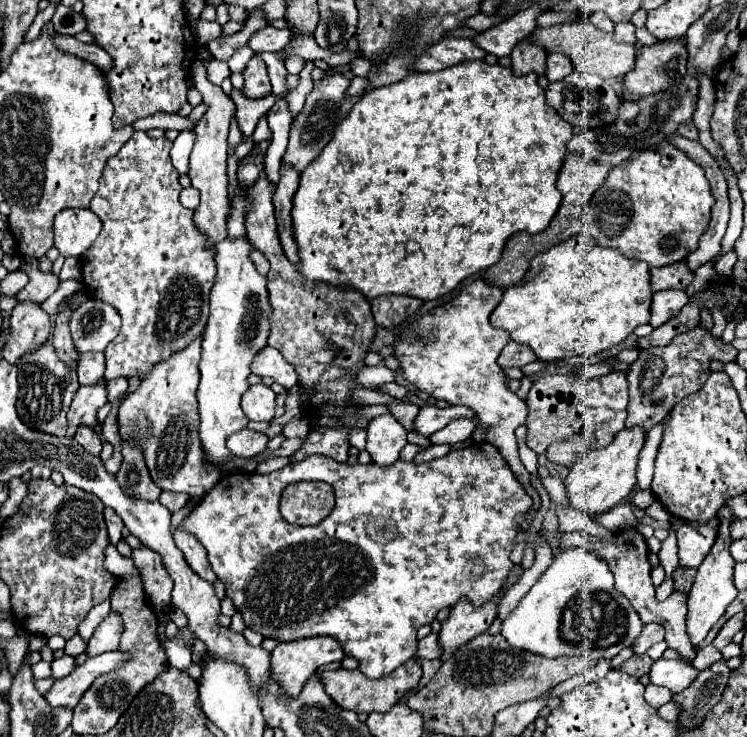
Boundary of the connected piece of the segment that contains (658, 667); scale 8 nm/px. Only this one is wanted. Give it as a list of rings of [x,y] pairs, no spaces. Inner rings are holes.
[[[658,659],[650,667],[650,683],[668,687],[672,693],[680,693],[686,689],[698,675],[692,663],[684,663],[684,659]]]

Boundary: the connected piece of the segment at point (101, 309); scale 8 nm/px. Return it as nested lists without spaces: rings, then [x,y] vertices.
[[[88,299],[70,315],[68,325],[78,353],[104,351],[120,331],[120,315],[114,307]]]

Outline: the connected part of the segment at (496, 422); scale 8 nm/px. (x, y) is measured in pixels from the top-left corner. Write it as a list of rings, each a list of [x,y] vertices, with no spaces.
[[[482,277],[476,279],[474,283],[466,285],[450,303],[444,303],[414,319],[398,335],[394,347],[402,369],[406,371],[404,377],[436,401],[474,409],[482,425],[488,429],[488,443],[498,447],[520,483],[530,483],[530,475],[518,457],[514,437],[516,427],[526,423],[528,405],[518,399],[516,393],[508,391],[504,371],[496,363],[502,347],[510,341],[510,335],[504,329],[492,327],[488,321],[490,313],[502,299],[502,291],[502,287],[490,285]]]

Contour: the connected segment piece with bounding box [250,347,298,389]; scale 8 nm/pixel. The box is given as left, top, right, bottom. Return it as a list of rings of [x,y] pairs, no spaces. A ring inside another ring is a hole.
[[[264,347],[252,361],[250,365],[252,373],[258,377],[272,377],[276,383],[280,383],[282,387],[290,389],[298,383],[298,375],[296,369],[284,359],[284,355],[280,351],[276,351],[274,347]]]

